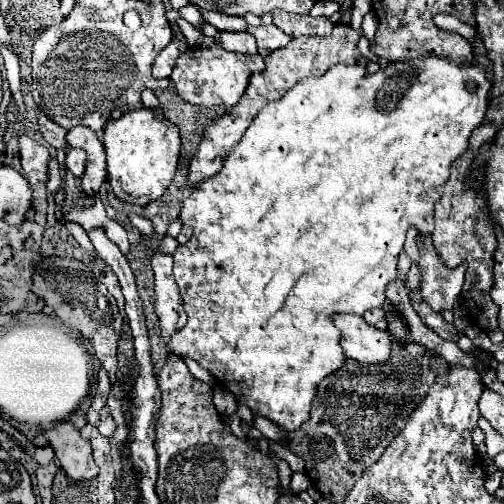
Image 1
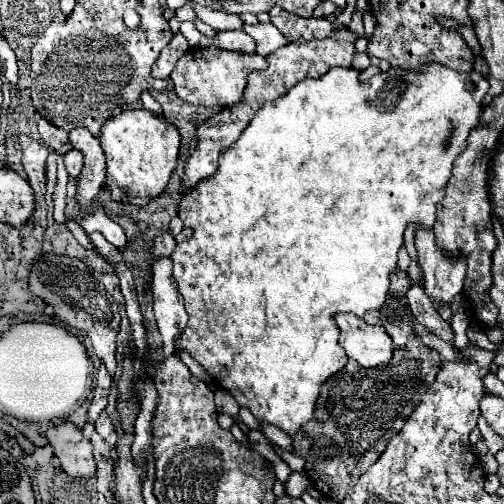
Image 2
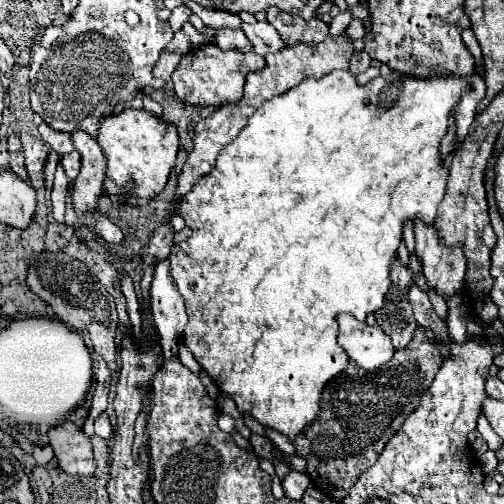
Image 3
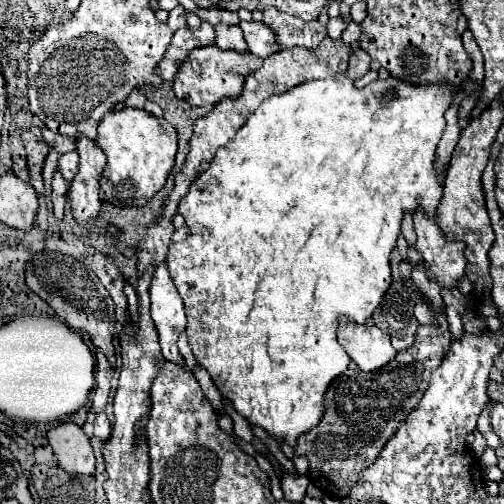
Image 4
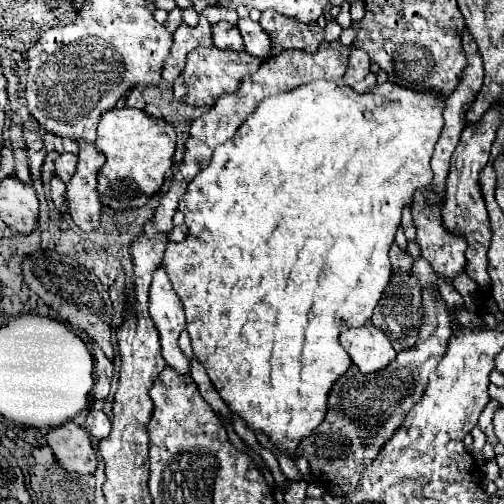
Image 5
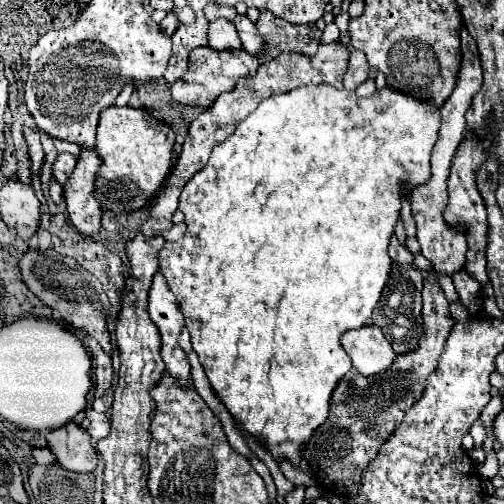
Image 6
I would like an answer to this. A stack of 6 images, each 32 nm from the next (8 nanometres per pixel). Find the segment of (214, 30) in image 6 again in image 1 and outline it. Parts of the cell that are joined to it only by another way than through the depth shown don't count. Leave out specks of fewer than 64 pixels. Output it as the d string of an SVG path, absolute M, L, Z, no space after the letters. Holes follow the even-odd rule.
M220 32L220 46L230 52L240 54L258 54L256 40L248 32Z

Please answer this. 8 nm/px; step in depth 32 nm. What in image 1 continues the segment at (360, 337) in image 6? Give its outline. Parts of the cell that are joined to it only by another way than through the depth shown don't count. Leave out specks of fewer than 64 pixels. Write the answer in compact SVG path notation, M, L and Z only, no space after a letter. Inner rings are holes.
M334 314L334 326L342 332L342 348L348 358L358 360L360 364L378 364L390 356L390 336L368 326L362 316L356 314Z

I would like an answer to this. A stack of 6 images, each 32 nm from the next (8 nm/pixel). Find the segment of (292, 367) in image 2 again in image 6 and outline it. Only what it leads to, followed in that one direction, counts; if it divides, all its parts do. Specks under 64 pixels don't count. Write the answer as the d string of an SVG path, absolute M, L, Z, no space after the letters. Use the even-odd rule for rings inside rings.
M308 84L286 94L276 94L260 102L260 106L238 124L236 132L212 150L212 156L204 170L200 170L182 190L180 210L188 226L186 234L178 242L166 242L160 252L160 270L168 280L170 290L176 294L178 304L186 318L186 328L192 336L192 348L204 366L204 372L226 404L230 414L240 422L242 430L264 438L272 456L288 458L294 466L300 462L300 448L312 436L312 432L328 418L330 396L338 380L352 368L350 356L340 344L340 336L350 328L360 328L372 318L372 310L378 304L382 290L390 276L392 260L388 256L390 238L400 216L402 202L410 196L412 188L430 180L430 154L438 140L440 130L440 106L428 98L416 98L400 92L392 86L376 90L368 98L358 98L352 90L338 90L330 84Z

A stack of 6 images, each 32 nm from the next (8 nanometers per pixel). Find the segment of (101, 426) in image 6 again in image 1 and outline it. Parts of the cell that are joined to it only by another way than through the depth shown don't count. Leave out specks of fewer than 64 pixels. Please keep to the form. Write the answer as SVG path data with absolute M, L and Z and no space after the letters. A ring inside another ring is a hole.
M104 406L102 410L100 410L100 424L98 424L98 430L100 430L100 434L102 436L112 436L114 434L114 430L116 430L116 422L114 422L114 418L110 416L110 410Z

